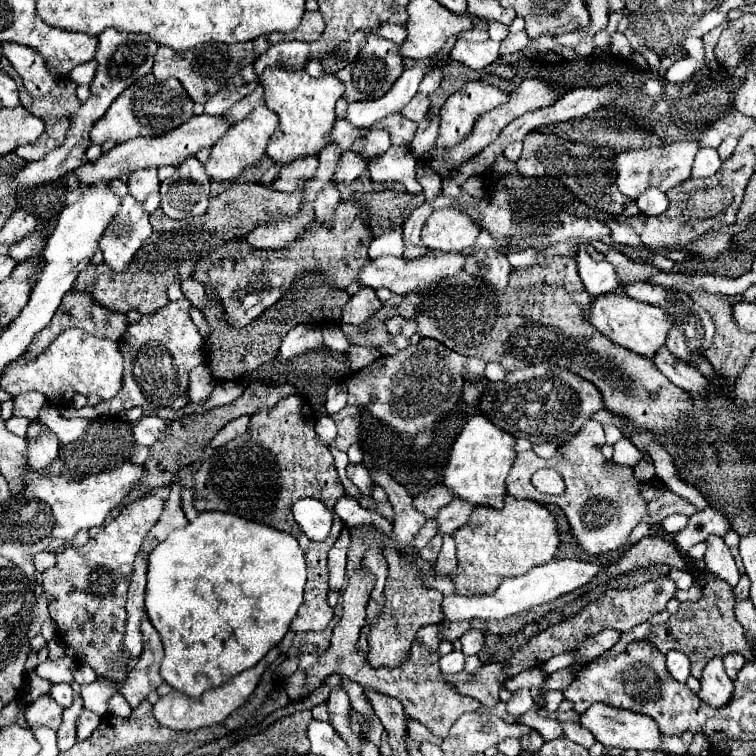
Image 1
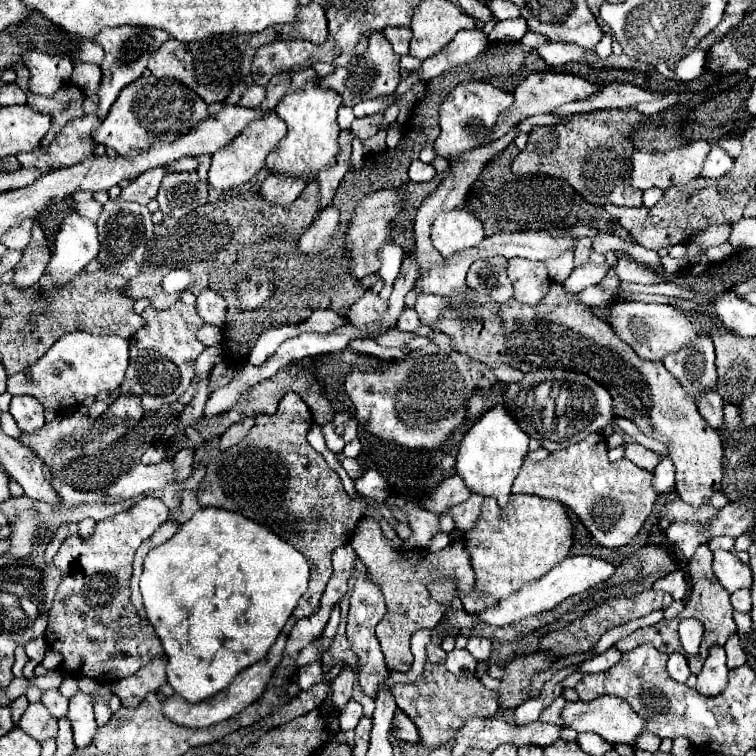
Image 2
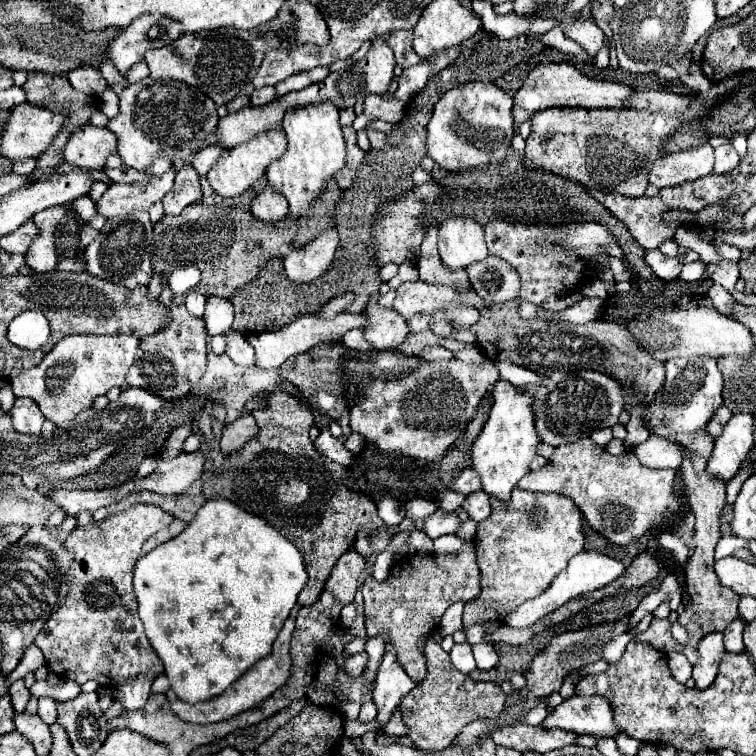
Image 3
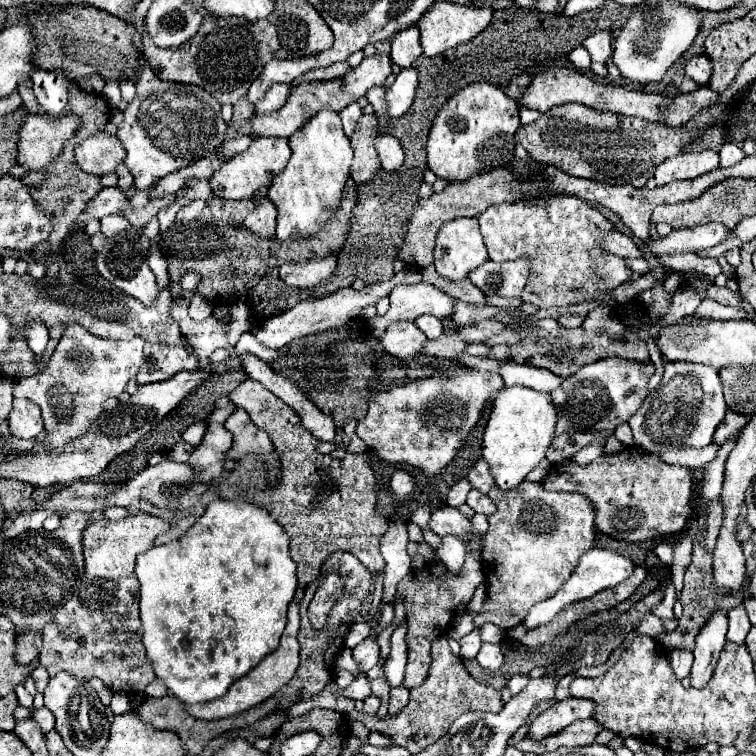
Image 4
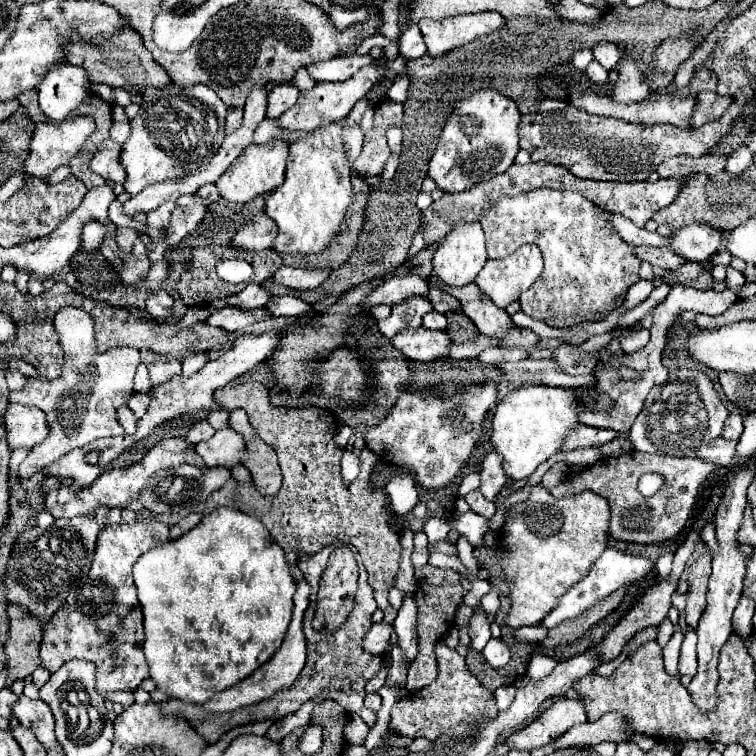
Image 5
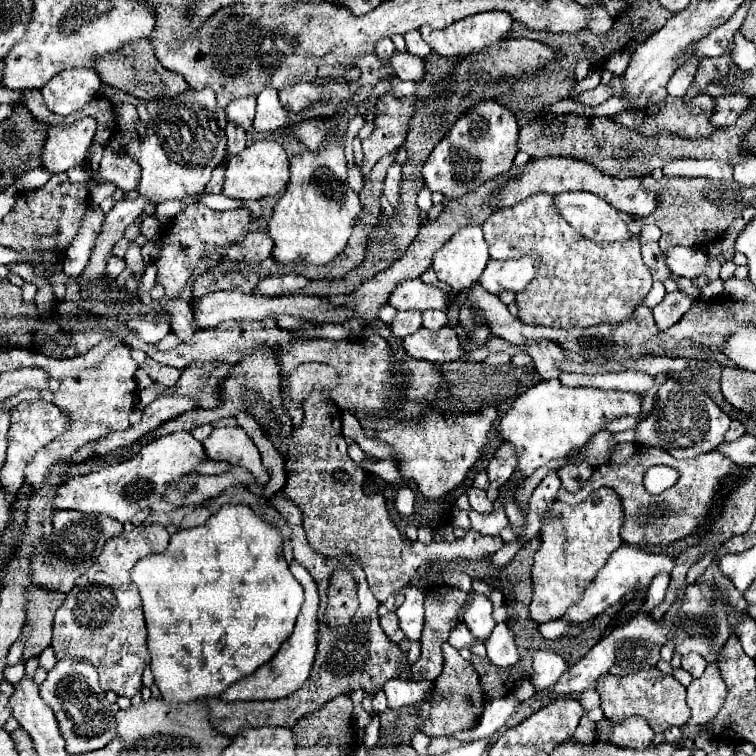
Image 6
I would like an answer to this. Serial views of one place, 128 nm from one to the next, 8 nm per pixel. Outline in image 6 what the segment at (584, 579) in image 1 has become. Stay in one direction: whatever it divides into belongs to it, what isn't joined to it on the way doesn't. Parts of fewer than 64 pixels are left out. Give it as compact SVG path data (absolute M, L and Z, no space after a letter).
M624 544L624 546L620 546L618 550L612 552L612 556L608 558L608 562L600 568L600 572L596 574L596 578L582 592L582 598L578 602L574 602L566 610L566 614L562 618L568 620L568 622L590 620L590 618L602 614L608 606L616 604L626 592L648 588L650 580L658 572L672 572L672 568L674 568L674 558L670 558L666 554L650 554L650 552L644 552L644 550L638 550L638 548L632 548L632 546Z

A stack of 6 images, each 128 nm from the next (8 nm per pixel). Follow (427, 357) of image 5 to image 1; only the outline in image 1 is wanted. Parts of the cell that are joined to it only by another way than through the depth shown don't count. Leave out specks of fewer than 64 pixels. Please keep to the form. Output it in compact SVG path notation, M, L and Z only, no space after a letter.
M362 286L360 292L354 294L354 296L350 298L350 302L344 306L344 310L342 310L342 322L360 326L360 324L364 324L380 306L382 306L382 302L378 300L376 292L374 292L372 288Z

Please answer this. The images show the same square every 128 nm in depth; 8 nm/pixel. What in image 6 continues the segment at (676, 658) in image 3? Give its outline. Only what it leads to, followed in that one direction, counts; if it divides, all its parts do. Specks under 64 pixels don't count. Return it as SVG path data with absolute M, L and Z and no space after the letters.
M690 652L690 654L682 656L682 668L686 672L690 672L692 678L700 678L702 672L704 672L704 668L706 668L706 664L708 662L700 654L696 654L696 652Z

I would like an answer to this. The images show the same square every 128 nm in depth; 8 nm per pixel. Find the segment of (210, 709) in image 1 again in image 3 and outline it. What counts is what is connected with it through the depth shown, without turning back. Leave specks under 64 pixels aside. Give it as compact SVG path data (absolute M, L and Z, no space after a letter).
M288 618L282 626L282 630L278 632L278 638L274 642L274 648L272 652L268 654L268 658L264 660L258 660L244 676L240 676L240 680L236 680L232 684L232 688L226 688L224 694L212 698L212 700L206 700L206 702L200 702L200 704L186 704L182 700L174 700L170 702L170 710L176 712L176 716L184 722L192 722L192 724L214 724L214 722L222 722L222 720L228 720L240 712L246 712L248 708L256 706L258 702L266 700L276 688L280 688L288 676L290 676L290 636L292 636L292 630L294 630L294 620Z

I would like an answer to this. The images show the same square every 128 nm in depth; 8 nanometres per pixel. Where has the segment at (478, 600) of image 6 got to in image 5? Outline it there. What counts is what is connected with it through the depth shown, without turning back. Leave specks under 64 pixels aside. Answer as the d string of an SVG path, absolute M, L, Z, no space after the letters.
M478 614L470 622L470 648L474 650L484 650L484 646L490 640L490 624L486 620L486 614Z

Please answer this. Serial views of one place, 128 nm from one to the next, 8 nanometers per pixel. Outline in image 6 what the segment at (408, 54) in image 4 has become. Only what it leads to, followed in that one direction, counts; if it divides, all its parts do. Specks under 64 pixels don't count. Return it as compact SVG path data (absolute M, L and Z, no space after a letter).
M412 30L412 32L404 34L404 40L406 40L406 50L408 50L410 54L418 56L418 58L426 58L426 56L432 52L430 46L422 40L422 36L420 36L418 30Z

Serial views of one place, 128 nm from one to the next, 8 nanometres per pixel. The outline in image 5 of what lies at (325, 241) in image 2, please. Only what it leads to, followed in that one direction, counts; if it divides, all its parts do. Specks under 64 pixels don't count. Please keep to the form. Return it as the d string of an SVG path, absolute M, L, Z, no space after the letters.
M282 266L274 274L274 280L282 286L294 288L294 290L312 290L320 286L328 278L330 270L310 270L310 268L292 268L292 266Z

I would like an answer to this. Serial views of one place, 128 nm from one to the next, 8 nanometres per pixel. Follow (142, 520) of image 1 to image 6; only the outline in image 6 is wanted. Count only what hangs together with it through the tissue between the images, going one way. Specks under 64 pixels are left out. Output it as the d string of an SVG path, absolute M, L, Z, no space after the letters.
M142 524L124 530L104 544L102 554L88 572L84 572L72 592L68 592L64 604L54 616L52 648L56 658L76 656L90 660L98 674L104 692L116 692L118 696L132 698L142 690L142 672L150 662L146 646L146 622L142 614L142 600L138 588L130 580L132 566L156 552L168 548L170 534L162 524Z

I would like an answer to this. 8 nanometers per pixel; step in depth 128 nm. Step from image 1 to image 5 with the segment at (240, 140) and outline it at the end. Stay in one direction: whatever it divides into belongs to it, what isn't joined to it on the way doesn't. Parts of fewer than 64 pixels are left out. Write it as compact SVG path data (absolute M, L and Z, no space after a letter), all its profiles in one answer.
M270 140L266 144L250 144L244 150L244 156L240 156L234 164L228 166L228 170L216 180L216 188L220 196L234 204L244 204L256 198L258 194L272 192L284 182L284 170L286 170L286 158L288 158L288 142L286 140Z

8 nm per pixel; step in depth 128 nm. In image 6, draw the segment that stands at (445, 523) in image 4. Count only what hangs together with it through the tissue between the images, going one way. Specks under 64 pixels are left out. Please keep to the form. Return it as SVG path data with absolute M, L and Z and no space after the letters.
M496 500L496 508L492 514L478 514L474 510L468 512L472 528L484 536L498 536L500 530L508 524L508 518L504 514L504 508L500 504L500 500Z

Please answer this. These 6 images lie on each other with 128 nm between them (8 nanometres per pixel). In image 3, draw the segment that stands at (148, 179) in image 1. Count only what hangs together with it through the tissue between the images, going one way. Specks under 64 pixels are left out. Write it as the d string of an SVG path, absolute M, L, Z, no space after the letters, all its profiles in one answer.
M172 166L160 178L152 176L148 184L112 184L102 200L96 204L104 218L120 218L132 210L148 210L154 202L160 202L164 194L172 188L176 168Z

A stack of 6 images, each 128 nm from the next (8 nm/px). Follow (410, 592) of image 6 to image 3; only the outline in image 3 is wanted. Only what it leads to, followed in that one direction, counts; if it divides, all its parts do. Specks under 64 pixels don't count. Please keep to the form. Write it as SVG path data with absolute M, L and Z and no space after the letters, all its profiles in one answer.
M392 644L386 646L386 654L380 662L380 668L376 672L376 682L374 682L374 690L372 690L372 702L378 708L378 728L376 734L382 734L384 724L390 720L394 708L398 706L400 698L406 696L418 682L408 678L408 674L404 672L404 668L400 668L394 648Z

